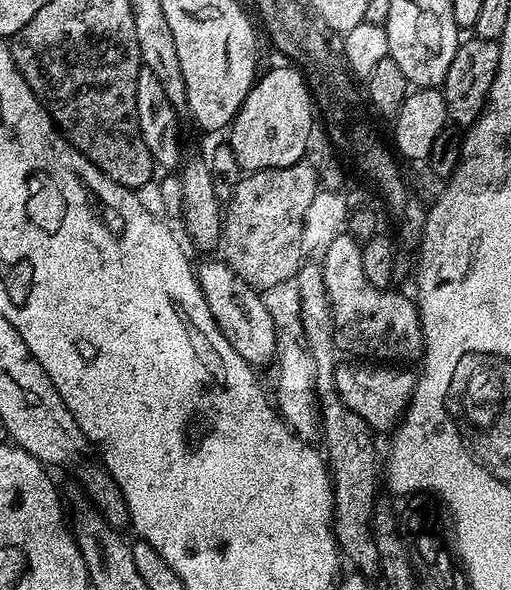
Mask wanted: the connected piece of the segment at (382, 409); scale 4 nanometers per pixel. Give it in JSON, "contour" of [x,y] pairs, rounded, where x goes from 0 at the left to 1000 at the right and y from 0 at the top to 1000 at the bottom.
{"contour":[[[681,615],[689,619],[659,617],[654,629],[654,649],[661,669],[669,676],[669,683],[677,683],[677,690],[685,690],[685,697],[693,697],[693,703],[708,703],[708,710],[728,725],[730,731],[744,727],[773,729],[783,719],[791,700],[798,695],[798,686],[806,681],[806,671],[814,661],[812,631],[804,632],[798,622],[769,622],[759,615]]]}

